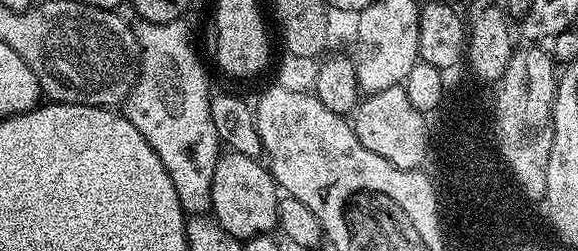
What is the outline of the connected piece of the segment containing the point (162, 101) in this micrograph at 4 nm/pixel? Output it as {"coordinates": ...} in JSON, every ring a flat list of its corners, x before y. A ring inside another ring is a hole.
{"coordinates":[[180,19,166,24,141,22,136,25,137,41,141,47,141,74,133,92,124,102,123,114,129,119,131,126,135,126,135,130,139,130,143,138,147,138,151,150,159,154,159,160,175,182,181,209,187,214,205,214,211,208,211,178,215,178,215,162,223,151,223,143,212,122,209,76,197,57,193,36,185,23,184,19]]}

